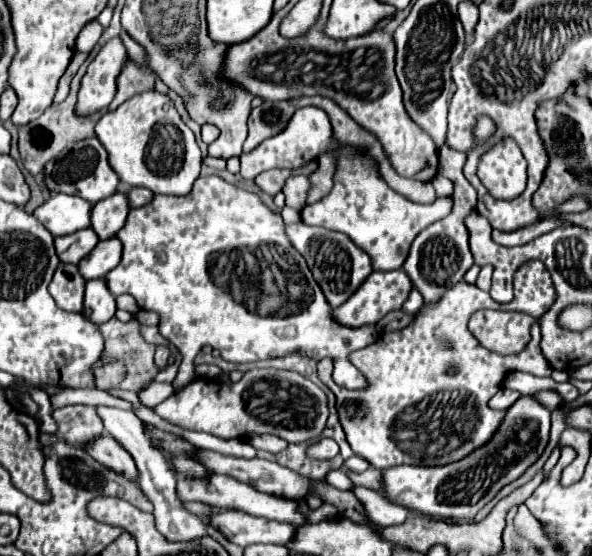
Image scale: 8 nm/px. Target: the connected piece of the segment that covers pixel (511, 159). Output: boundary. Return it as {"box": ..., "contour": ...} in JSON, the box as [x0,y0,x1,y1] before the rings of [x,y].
{"box":[478,140,526,200],"contour":[[[504,140],[482,156],[478,166],[478,178],[492,196],[500,196],[502,200],[514,198],[526,188],[526,160],[522,160],[522,154],[518,152],[518,146],[514,146],[514,140]]]}

